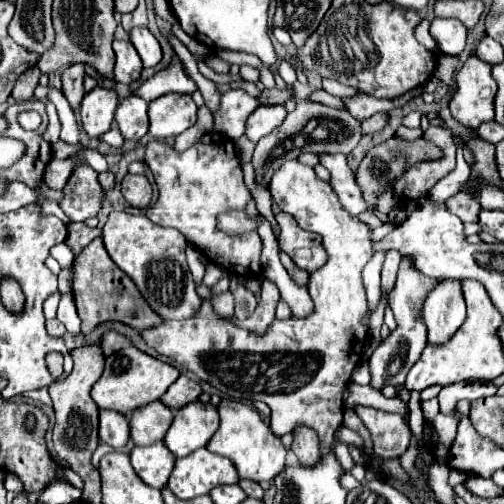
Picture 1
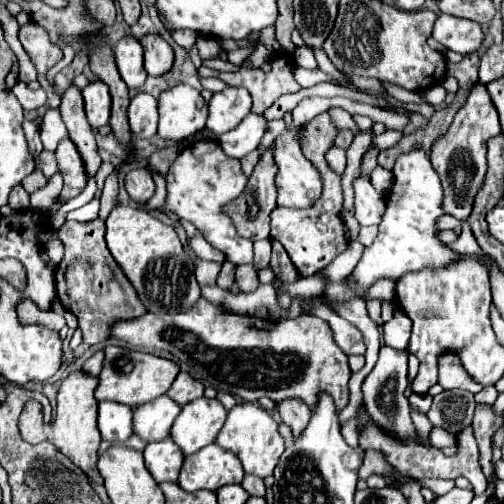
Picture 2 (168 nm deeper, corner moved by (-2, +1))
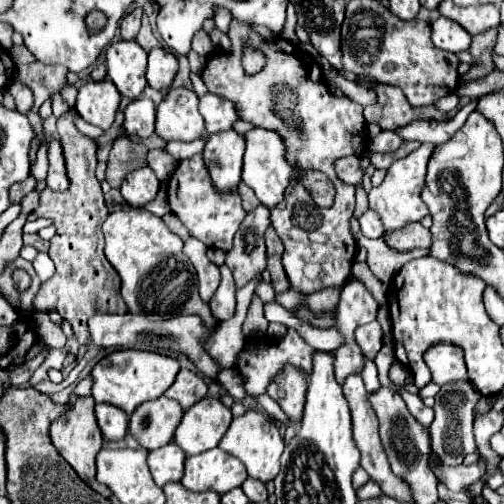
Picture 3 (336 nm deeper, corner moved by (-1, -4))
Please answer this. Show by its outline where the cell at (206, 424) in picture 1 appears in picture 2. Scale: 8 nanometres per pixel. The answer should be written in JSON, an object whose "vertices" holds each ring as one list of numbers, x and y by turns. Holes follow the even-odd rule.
{"vertices":[[198,398,180,410,178,418,172,424,170,436,180,446,180,450,190,456,214,442,216,434,224,426,224,420,226,410,216,398]]}

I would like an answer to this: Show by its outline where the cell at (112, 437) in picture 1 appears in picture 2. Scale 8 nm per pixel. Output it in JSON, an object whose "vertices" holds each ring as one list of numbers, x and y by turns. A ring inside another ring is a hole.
{"vertices":[[100,402,98,430,102,434,102,440,124,444,132,434,132,410,118,402]]}

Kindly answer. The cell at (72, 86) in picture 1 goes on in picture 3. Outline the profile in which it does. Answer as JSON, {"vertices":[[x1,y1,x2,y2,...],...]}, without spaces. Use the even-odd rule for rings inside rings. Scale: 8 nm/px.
{"vertices":[[67,111,57,121,65,169,69,175,69,191,53,192,46,187,40,192,39,207,35,209,39,217,51,219,57,229,49,247,49,257,53,259,57,271,49,281,41,283,41,289,33,299,33,313,57,311,71,323,77,341,81,345,89,345,87,319,97,313,127,313,127,305,119,293,119,275,111,263,107,263,104,254,101,225,109,211,101,193,101,183,95,179,97,143,75,129,75,117,75,111]]}

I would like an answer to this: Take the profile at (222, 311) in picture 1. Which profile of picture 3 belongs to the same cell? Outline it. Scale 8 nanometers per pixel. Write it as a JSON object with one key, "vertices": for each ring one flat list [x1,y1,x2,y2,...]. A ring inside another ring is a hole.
{"vertices":[[259,205,255,211,247,213,243,219,233,249,227,253,225,265,233,271,235,287,245,287,251,279,265,271,265,239,263,233,269,225,269,209]]}

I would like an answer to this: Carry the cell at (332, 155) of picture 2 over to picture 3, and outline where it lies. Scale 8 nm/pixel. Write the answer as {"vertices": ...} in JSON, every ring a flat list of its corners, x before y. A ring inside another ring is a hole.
{"vertices":[[343,157,335,163,337,175,341,181,349,183,349,185,359,185,363,181,363,169,359,165,357,157]]}

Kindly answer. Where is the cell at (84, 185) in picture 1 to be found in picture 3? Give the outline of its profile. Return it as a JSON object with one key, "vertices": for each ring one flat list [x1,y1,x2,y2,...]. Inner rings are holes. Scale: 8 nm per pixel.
{"vertices":[[51,139,47,153,49,153,47,187,53,189,53,191,65,191,69,187,69,179,67,179,67,173,65,173,65,159,63,159,63,151,61,151,61,143]]}

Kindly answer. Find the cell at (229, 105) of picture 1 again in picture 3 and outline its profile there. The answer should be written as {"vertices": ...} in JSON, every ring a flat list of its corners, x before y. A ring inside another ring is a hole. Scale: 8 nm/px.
{"vertices":[[205,93,199,99,199,113,205,119,207,133,219,133,229,131,231,125,237,121,235,105,229,99,221,99,213,93]]}

